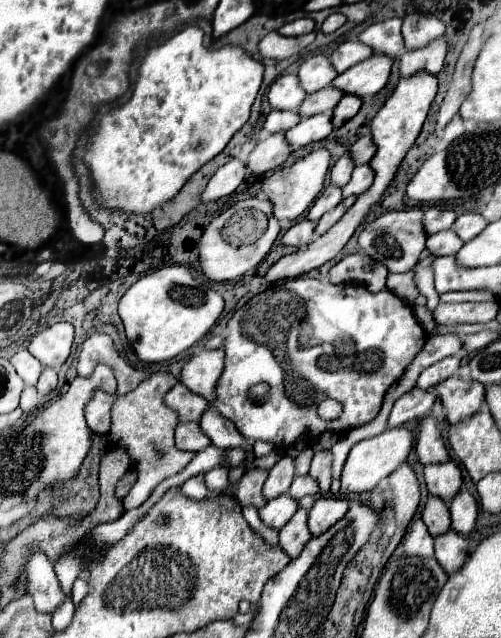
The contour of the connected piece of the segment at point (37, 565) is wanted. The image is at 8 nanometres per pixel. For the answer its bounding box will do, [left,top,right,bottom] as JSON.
[26,551,66,613]

